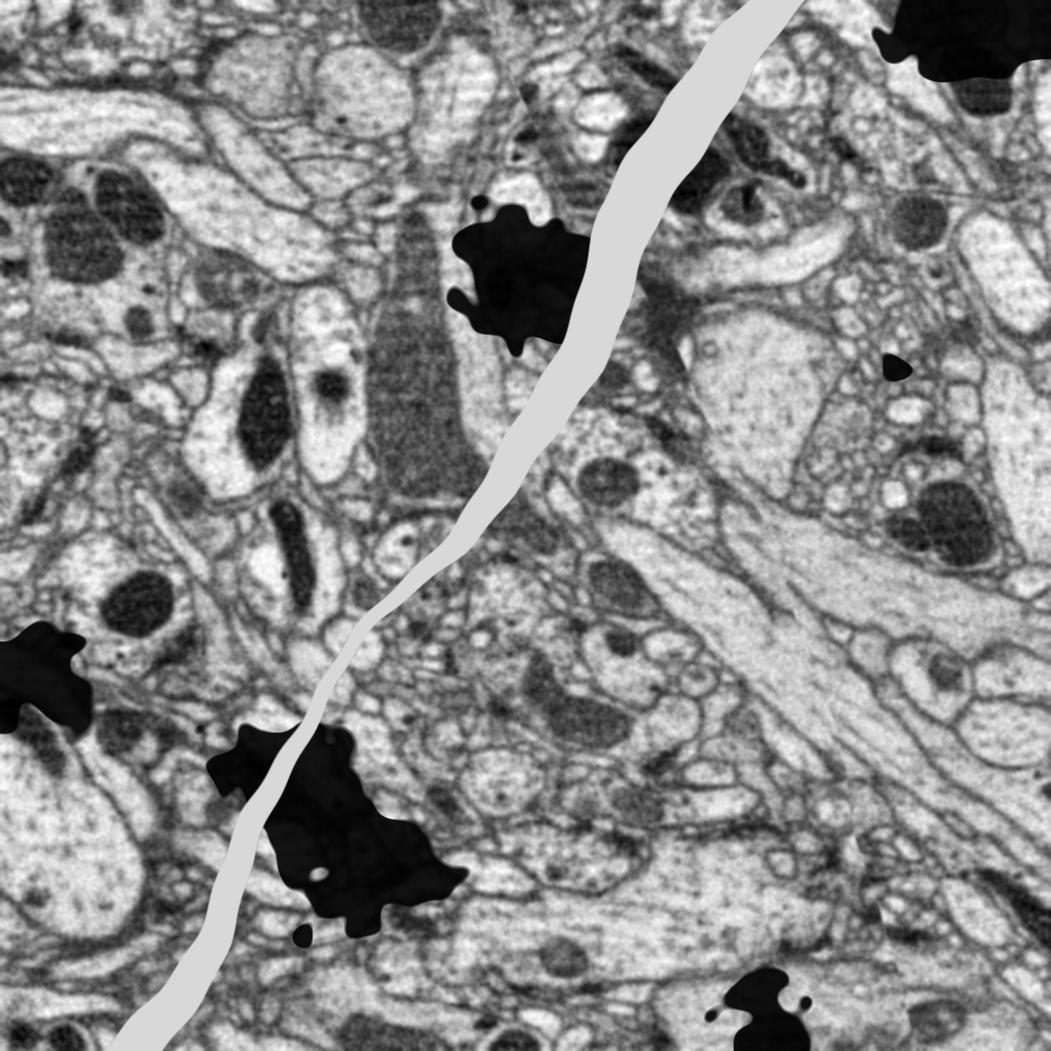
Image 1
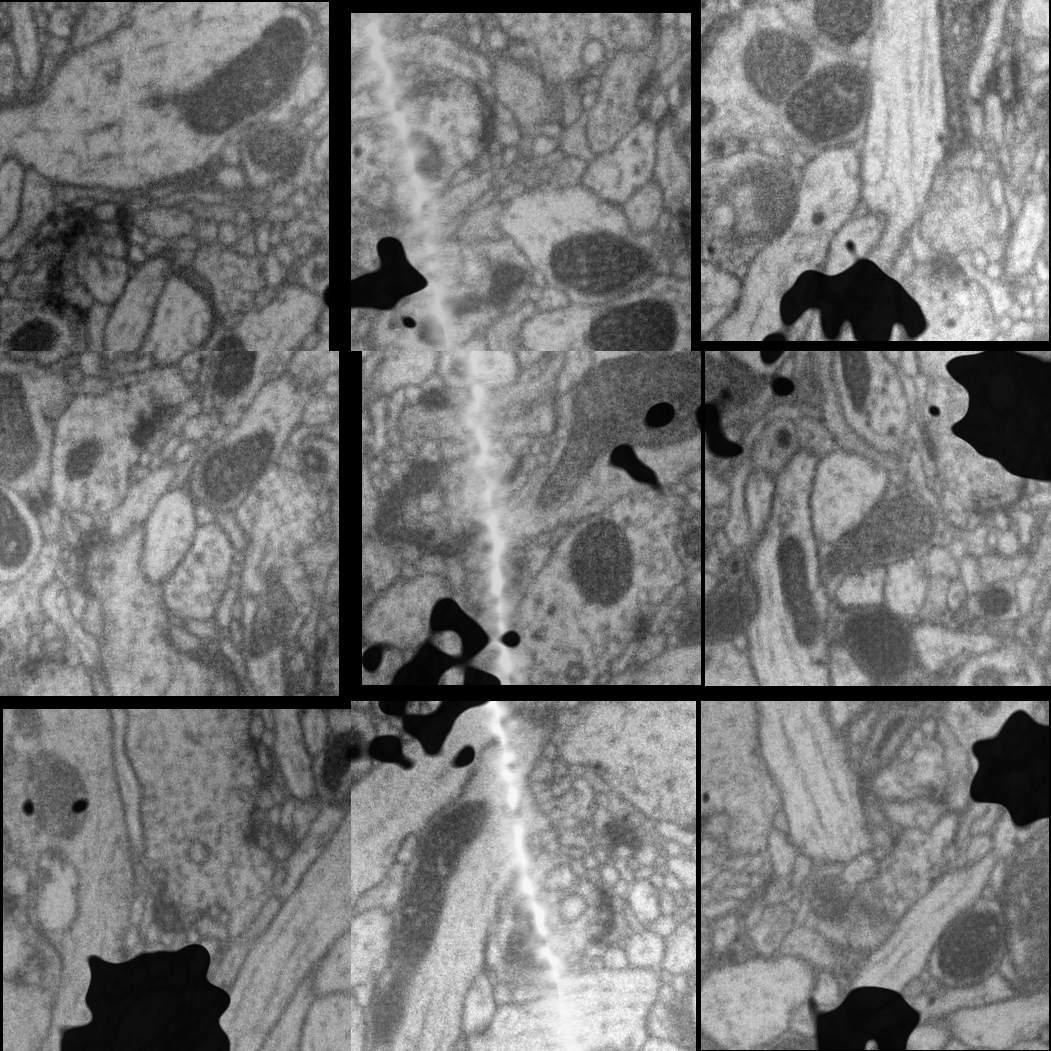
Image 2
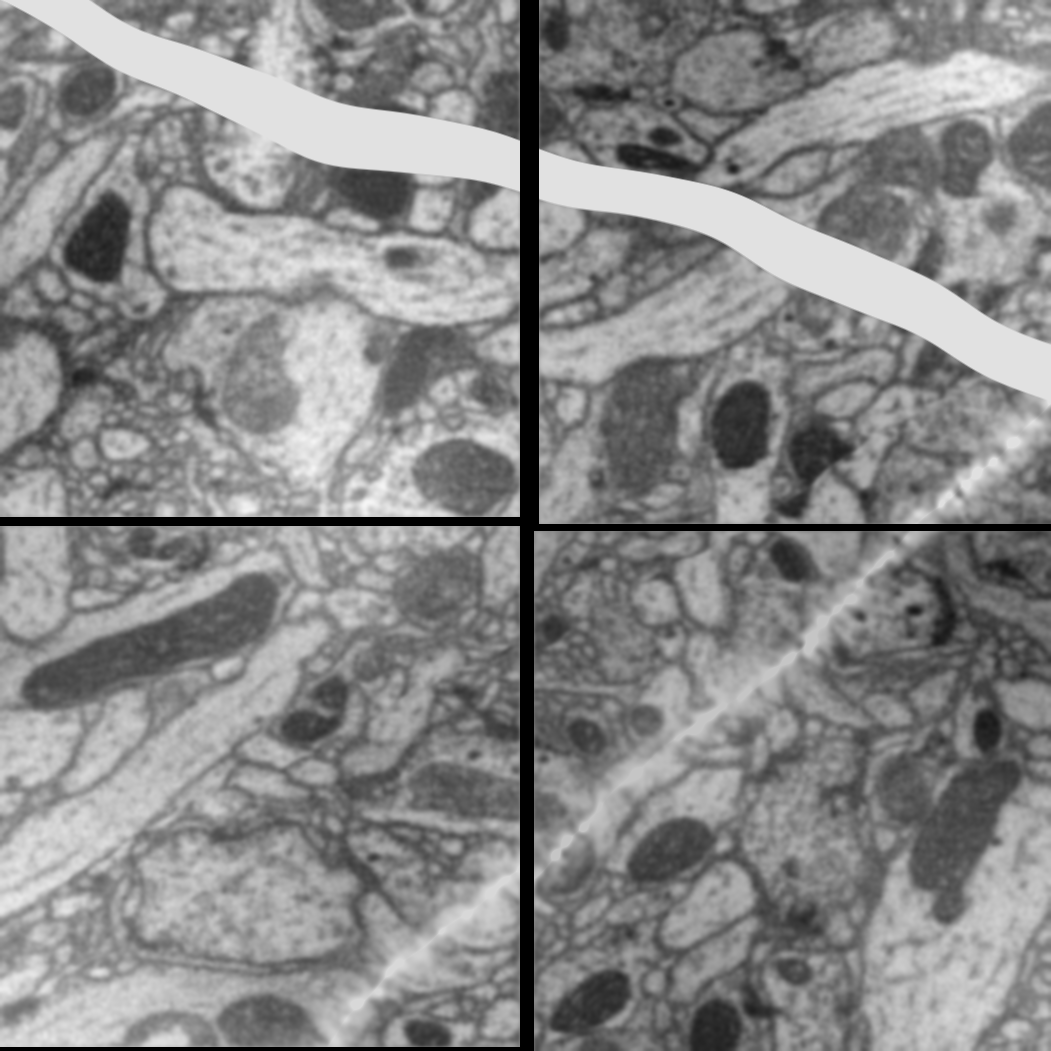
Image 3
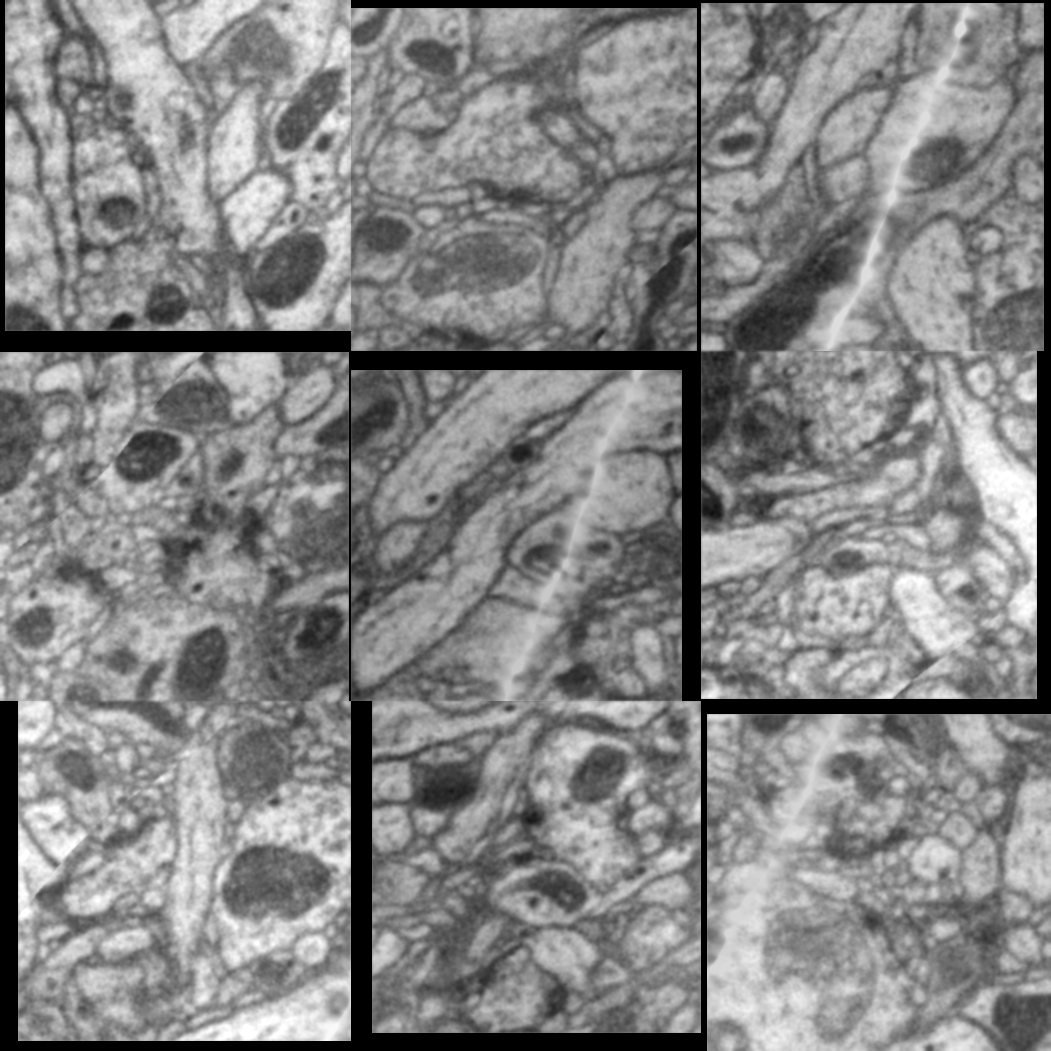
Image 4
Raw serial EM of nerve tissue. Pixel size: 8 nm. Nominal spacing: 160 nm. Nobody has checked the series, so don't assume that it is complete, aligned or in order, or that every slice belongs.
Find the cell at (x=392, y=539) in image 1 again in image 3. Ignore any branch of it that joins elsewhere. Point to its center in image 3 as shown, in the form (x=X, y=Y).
(x=655, y=603)

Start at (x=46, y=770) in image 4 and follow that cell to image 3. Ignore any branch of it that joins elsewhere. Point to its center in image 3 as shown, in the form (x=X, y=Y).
(x=625, y=648)

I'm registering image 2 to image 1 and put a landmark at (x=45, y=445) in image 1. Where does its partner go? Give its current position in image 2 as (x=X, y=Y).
(x=582, y=47)

